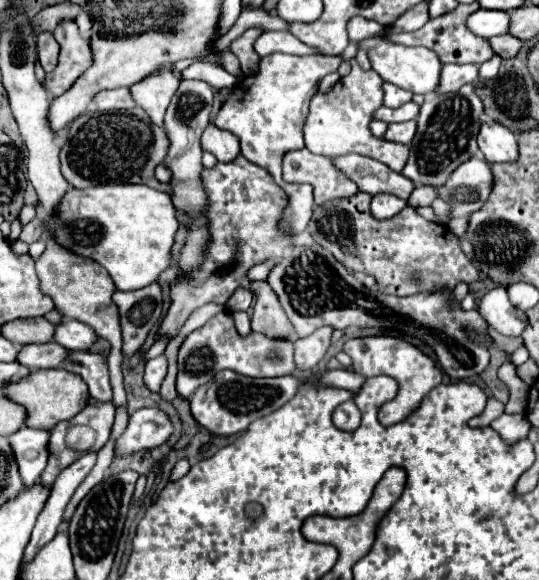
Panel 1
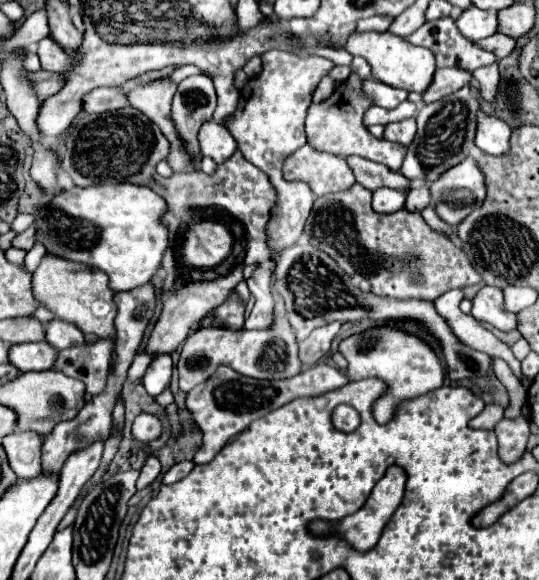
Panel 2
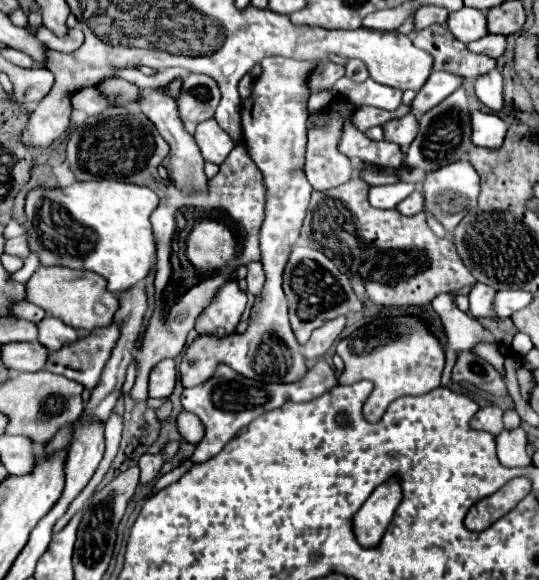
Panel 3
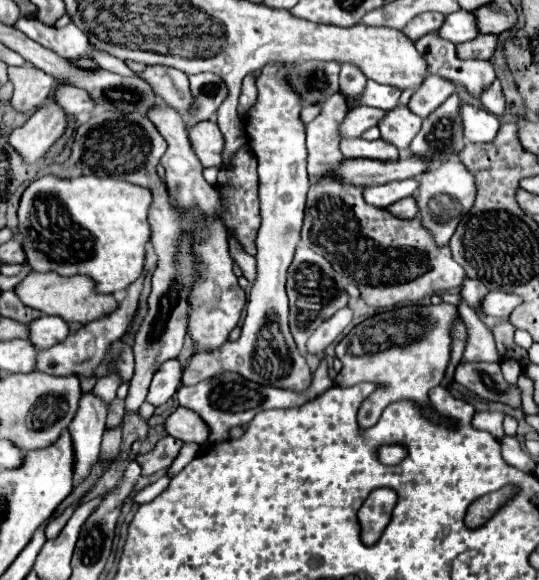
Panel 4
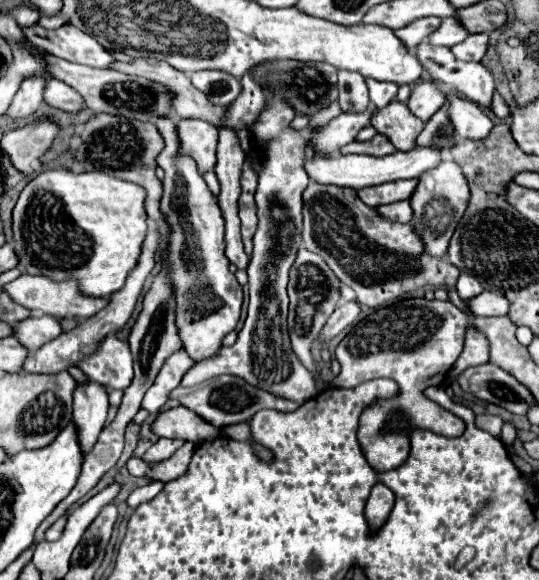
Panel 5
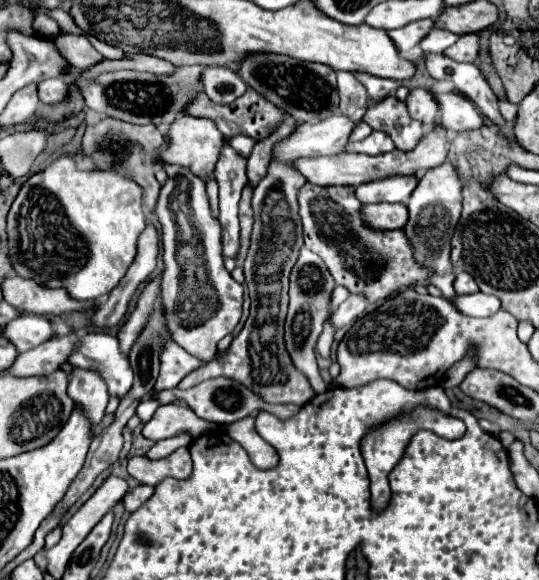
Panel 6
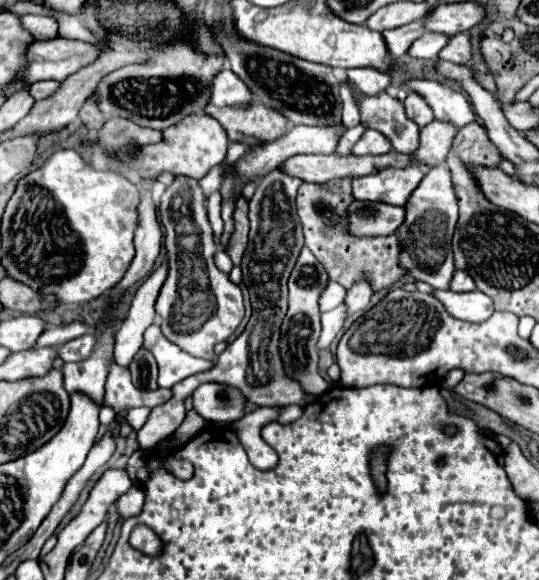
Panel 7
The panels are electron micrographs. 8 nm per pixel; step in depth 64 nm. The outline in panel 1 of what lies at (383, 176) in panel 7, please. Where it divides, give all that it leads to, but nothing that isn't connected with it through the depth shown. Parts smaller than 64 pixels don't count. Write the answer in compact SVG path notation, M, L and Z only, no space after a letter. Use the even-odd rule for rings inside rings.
M380 194L380 196L372 198L370 208L372 208L372 216L376 216L378 220L384 220L384 218L392 218L394 214L398 214L404 206L406 206L406 202L400 200L398 196Z

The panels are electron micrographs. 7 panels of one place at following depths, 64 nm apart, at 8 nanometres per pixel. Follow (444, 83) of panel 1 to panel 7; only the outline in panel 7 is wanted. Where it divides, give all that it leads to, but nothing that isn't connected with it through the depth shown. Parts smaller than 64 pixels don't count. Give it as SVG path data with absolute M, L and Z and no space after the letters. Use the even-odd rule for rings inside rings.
M410 92L408 98L404 100L404 108L406 108L406 116L416 122L420 128L424 128L426 124L430 124L434 120L434 114L430 110L430 106L426 104L426 100L422 96L418 96L416 92Z

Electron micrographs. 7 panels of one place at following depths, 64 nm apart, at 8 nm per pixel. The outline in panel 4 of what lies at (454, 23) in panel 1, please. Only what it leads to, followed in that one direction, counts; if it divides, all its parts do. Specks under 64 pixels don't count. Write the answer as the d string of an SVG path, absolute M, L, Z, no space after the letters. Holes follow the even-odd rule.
M436 32L422 36L414 46L420 54L424 54L430 74L444 76L456 86L464 86L466 92L476 100L480 100L480 92L484 92L484 88L488 88L488 84L492 84L496 78L488 60L460 60L454 44L442 40Z

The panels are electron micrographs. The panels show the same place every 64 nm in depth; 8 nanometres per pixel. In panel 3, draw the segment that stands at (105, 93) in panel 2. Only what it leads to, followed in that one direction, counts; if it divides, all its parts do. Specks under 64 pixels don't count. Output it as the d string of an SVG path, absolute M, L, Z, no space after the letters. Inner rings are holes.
M82 88L70 96L72 110L84 110L86 114L100 114L108 108L108 100L96 88Z

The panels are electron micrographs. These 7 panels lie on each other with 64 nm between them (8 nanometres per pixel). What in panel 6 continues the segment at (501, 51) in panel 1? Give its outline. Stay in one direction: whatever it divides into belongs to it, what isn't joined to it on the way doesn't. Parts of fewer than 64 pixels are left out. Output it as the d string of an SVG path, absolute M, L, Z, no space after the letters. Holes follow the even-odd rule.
M462 34L456 44L444 50L444 56L456 62L474 62L478 54L478 36L476 34Z

